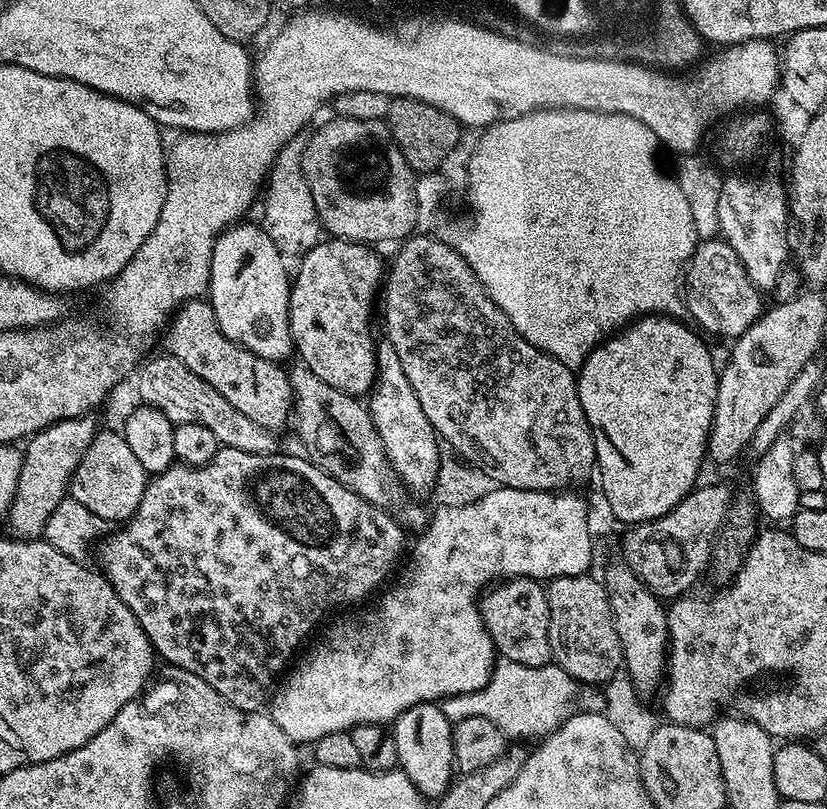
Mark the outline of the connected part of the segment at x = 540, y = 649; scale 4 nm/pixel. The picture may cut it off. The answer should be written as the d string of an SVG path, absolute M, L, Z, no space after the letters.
M518 576L514 580L497 583L481 595L479 605L492 645L503 659L518 662L522 666L546 666L553 663L548 637L548 593L541 581Z

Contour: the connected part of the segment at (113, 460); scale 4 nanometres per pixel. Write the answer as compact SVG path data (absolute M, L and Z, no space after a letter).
M102 430L96 434L82 462L72 472L69 495L108 524L122 524L131 519L141 504L147 481L146 471L129 450L124 436L119 431Z

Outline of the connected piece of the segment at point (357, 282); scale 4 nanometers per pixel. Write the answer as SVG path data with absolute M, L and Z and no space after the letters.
M324 238L319 244L315 244L309 252L303 253L299 257L300 269L295 269L294 275L291 277L290 283L290 302L288 309L290 310L290 330L292 331L292 342L294 345L295 355L300 355L299 363L305 368L314 370L314 374L318 374L318 378L322 378L322 382L326 382L326 386L334 386L338 390L342 390L347 396L363 397L365 394L373 391L374 385L378 379L376 375L376 346L377 341L372 340L372 328L368 323L372 320L372 303L377 303L378 293L381 291L382 285L386 280L386 260L379 256L375 247L367 244L357 244L354 240L341 240L339 238Z

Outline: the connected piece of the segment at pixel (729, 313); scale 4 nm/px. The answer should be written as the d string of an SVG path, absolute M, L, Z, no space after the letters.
M723 238L715 239L701 239L697 243L694 254L682 272L682 296L686 301L687 315L692 315L697 320L695 323L709 337L712 335L737 338L743 335L755 320L760 319L762 292L752 285L732 247Z

